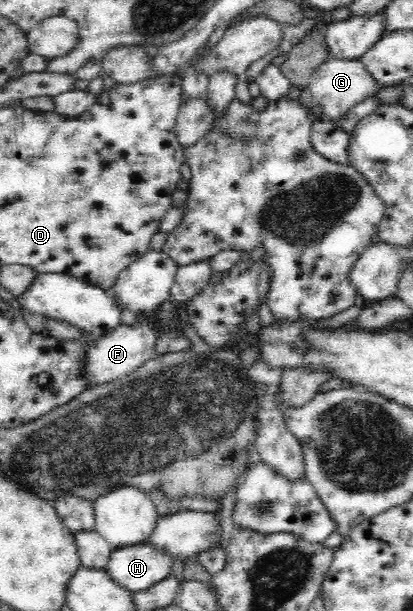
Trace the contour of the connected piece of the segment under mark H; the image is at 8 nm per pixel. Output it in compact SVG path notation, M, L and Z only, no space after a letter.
M151 543L112 549L108 565L103 569L113 582L130 592L148 589L170 576L172 556L157 550Z

